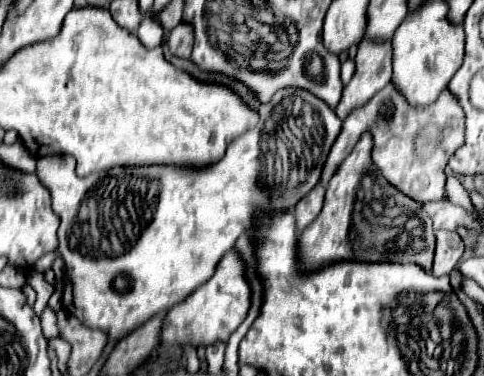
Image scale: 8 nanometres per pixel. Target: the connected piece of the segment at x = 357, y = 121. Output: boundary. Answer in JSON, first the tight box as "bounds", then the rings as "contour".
{"bounds":[319,84,465,204],"contour":[[[393,84],[385,86],[381,92],[377,92],[377,96],[373,96],[373,100],[369,100],[369,104],[357,108],[357,112],[351,112],[351,116],[348,116],[343,122],[341,132],[331,146],[331,152],[329,152],[327,162],[323,166],[321,180],[319,180],[321,186],[327,186],[329,178],[337,170],[337,166],[345,160],[347,152],[357,144],[365,130],[371,130],[373,140],[375,140],[373,164],[381,170],[381,174],[397,190],[401,190],[405,196],[413,198],[419,204],[441,200],[445,196],[445,166],[447,166],[447,160],[455,152],[455,148],[459,148],[465,140],[465,116],[461,112],[461,106],[457,104],[457,100],[449,94],[449,90],[443,90],[441,96],[431,106],[425,106],[425,136],[423,136],[423,108],[413,108],[413,106],[405,104],[405,100],[401,100],[401,96],[397,96],[397,90],[393,88]]]}

